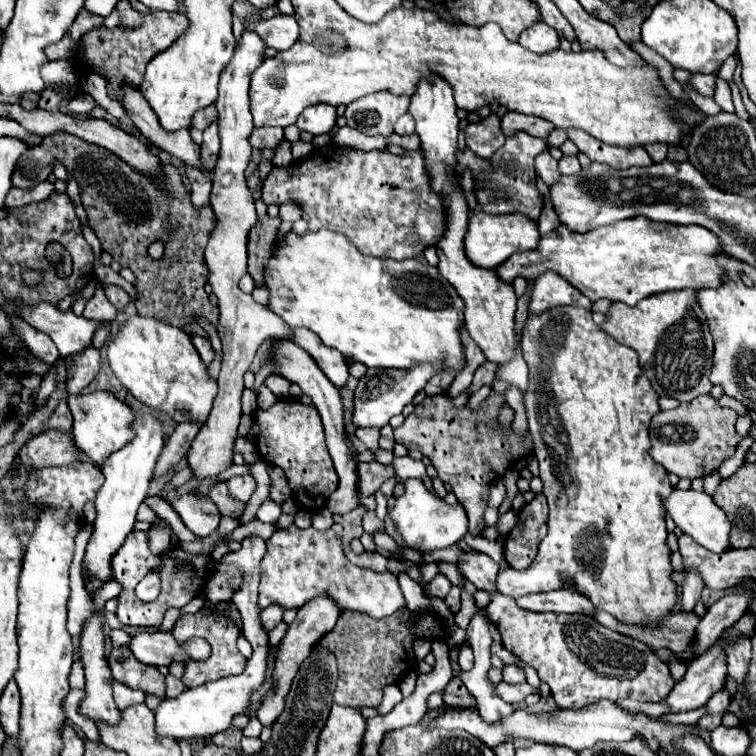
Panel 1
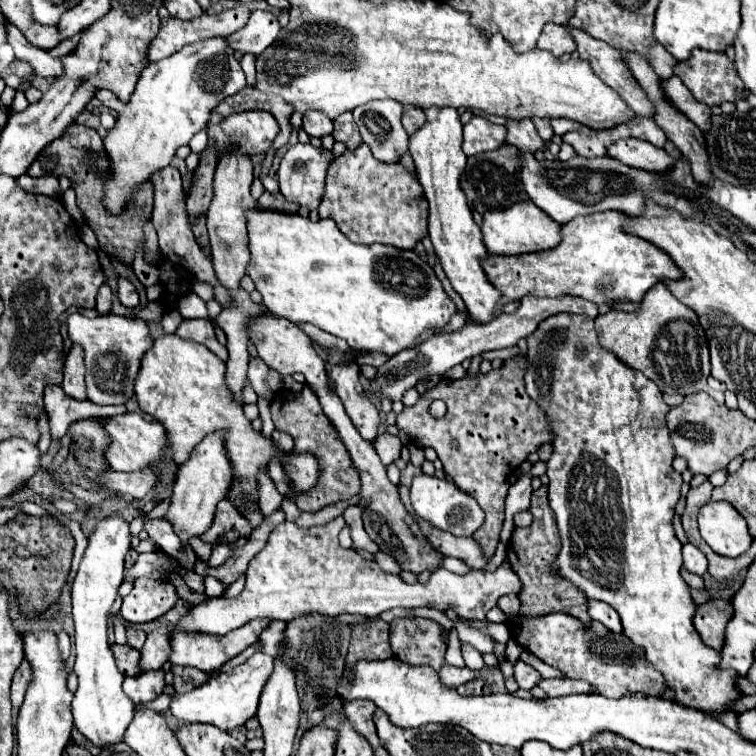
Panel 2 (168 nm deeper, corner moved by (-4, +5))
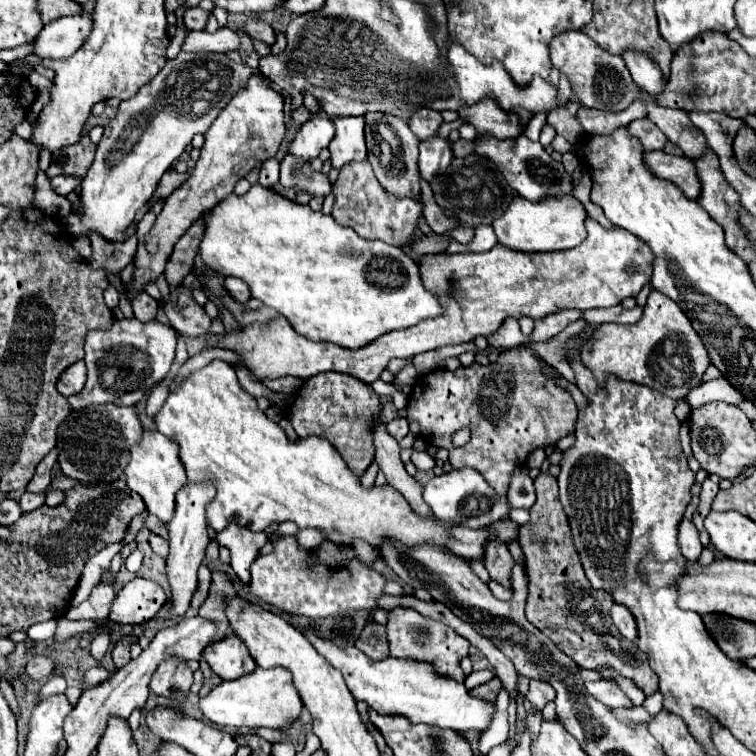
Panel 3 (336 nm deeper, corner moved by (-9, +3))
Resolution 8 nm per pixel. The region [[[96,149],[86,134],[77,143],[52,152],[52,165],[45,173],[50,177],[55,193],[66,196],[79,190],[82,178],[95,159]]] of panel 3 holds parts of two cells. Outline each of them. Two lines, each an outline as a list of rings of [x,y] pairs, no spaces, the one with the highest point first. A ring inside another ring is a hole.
[[[83,135],[77,143],[52,152],[52,165],[45,173],[50,179],[57,175],[73,175],[82,180],[95,159],[96,149],[90,137]]]
[[[57,175],[51,179],[51,186],[53,191],[61,196],[66,196],[72,191],[79,190],[81,179],[73,175]]]

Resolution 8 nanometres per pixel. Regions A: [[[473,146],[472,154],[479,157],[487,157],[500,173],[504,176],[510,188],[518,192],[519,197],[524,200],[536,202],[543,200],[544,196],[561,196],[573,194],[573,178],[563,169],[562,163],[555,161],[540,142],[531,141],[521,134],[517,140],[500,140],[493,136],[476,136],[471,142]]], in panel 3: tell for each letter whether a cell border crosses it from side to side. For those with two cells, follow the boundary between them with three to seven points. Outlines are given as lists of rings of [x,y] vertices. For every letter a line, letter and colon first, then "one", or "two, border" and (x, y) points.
A: one

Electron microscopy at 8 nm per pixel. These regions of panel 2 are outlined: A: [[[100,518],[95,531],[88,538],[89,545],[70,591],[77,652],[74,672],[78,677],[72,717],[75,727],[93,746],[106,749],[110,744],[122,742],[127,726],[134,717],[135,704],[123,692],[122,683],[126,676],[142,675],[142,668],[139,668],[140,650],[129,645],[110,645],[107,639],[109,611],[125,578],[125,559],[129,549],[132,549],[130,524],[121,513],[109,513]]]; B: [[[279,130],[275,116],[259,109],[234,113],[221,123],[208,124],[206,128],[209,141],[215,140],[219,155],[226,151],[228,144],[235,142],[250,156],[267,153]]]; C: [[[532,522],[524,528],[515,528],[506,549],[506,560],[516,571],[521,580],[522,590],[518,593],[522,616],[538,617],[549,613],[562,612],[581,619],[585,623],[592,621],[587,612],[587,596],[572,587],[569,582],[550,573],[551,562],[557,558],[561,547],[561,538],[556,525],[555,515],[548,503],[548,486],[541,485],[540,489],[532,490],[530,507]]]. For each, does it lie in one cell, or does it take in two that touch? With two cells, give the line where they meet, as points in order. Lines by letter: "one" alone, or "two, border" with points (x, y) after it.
A: two, border (110, 645), (109, 648), (114, 656), (116, 666), (126, 675)
B: one
C: one

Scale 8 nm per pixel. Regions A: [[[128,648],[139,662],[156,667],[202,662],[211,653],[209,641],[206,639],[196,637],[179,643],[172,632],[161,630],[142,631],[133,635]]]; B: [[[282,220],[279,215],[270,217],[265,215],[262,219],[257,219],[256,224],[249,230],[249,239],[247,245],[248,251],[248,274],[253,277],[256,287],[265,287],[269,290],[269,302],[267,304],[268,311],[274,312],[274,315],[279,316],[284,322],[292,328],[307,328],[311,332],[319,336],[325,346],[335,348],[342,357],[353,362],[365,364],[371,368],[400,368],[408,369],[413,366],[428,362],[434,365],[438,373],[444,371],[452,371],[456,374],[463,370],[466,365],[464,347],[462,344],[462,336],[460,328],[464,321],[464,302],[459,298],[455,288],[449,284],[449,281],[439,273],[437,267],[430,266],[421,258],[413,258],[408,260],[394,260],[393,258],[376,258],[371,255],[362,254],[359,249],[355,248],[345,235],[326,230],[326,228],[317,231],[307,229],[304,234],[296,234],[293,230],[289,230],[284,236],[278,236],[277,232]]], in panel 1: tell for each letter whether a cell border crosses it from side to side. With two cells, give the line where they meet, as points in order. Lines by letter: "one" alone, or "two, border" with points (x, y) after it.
A: one
B: two, border (277, 235), (270, 255), (262, 268), (263, 286)

